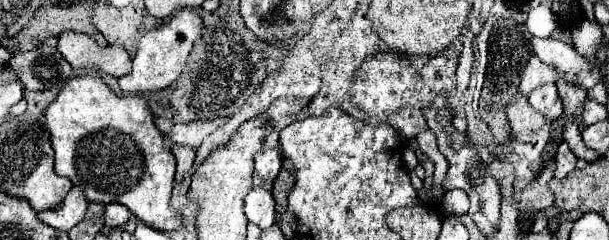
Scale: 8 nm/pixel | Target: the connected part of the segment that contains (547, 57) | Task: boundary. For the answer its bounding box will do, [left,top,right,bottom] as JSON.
[531,38,589,74]

